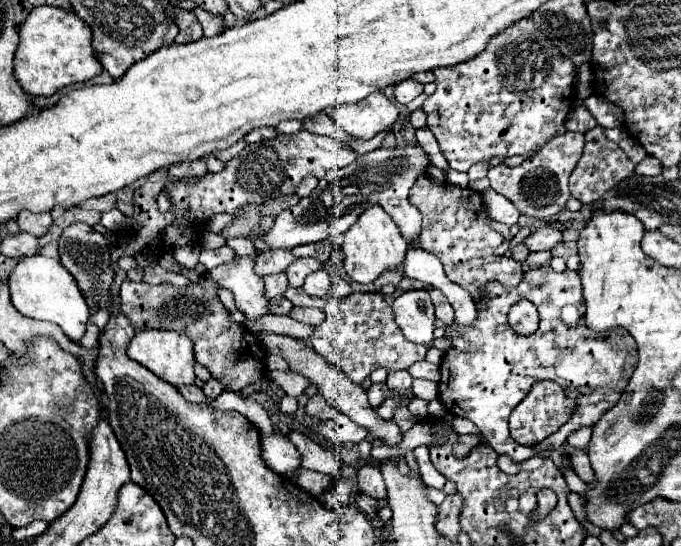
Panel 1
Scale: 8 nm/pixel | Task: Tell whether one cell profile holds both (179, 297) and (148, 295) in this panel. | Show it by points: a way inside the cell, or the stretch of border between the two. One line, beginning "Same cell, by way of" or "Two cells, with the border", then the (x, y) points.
Same cell, by way of (164, 295)

